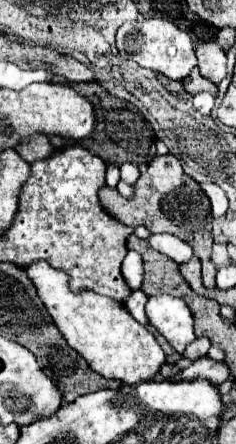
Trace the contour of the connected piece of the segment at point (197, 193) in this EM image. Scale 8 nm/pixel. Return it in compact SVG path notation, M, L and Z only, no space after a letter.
M163 155L155 157L147 171L141 173L141 177L133 183L133 197L125 199L117 189L103 187L99 191L101 205L117 217L125 225L143 225L151 233L171 233L183 241L187 241L195 257L209 259L211 255L211 245L213 245L213 235L211 235L211 205L197 181L193 181L181 167L175 155Z

